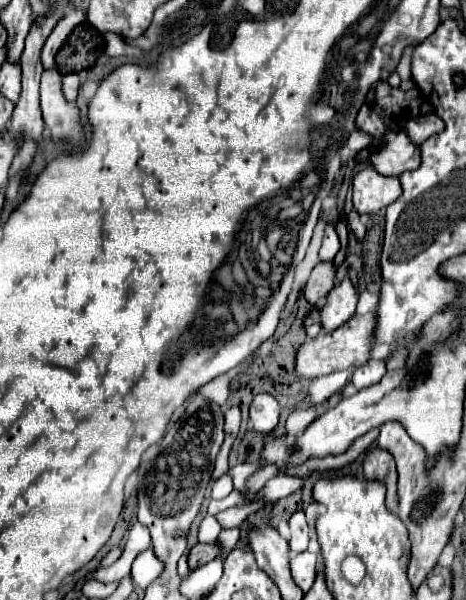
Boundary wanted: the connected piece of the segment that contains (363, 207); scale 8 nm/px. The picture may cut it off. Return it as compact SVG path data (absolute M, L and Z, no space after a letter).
M365 168L353 178L353 206L359 214L375 214L401 194L401 182L395 176L381 176L373 168Z

